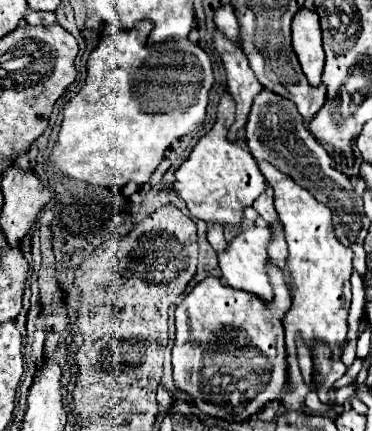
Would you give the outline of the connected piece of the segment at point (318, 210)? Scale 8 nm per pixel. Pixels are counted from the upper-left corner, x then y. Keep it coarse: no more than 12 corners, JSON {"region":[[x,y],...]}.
{"region":[[268,161],[294,285],[284,315],[288,393],[300,409],[316,391],[300,375],[294,337],[348,333],[352,251],[332,209]]}

